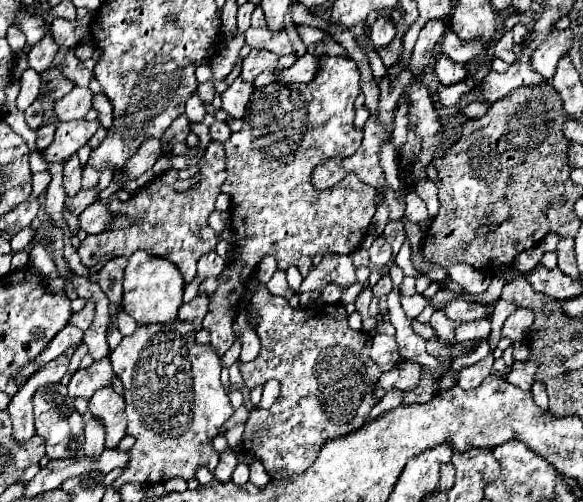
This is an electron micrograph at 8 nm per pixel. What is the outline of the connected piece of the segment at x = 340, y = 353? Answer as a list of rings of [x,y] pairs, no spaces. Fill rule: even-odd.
[[[254,275],[250,287],[256,285],[252,305],[260,313],[260,325],[256,333],[260,337],[262,349],[258,357],[250,363],[240,363],[240,373],[248,389],[264,385],[270,379],[280,381],[282,389],[278,399],[270,409],[254,409],[246,421],[242,447],[244,451],[258,457],[270,475],[270,483],[280,483],[304,473],[316,459],[318,451],[328,439],[338,439],[348,433],[358,431],[370,417],[372,407],[376,405],[374,389],[382,375],[382,369],[370,359],[372,337],[362,335],[362,331],[352,331],[348,327],[348,313],[344,305],[316,305],[308,309],[292,309],[284,297],[274,297],[264,285],[260,285]]]

